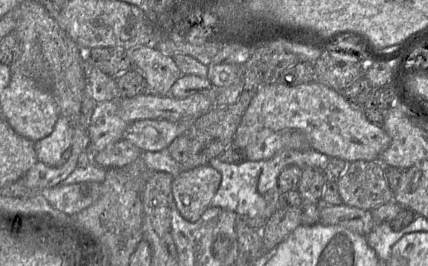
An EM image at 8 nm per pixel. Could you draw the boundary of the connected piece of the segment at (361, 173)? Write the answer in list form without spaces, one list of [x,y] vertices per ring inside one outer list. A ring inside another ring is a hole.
[[[379,161],[348,163],[337,186],[344,204],[363,210],[372,210],[394,200],[385,177],[385,166]]]

